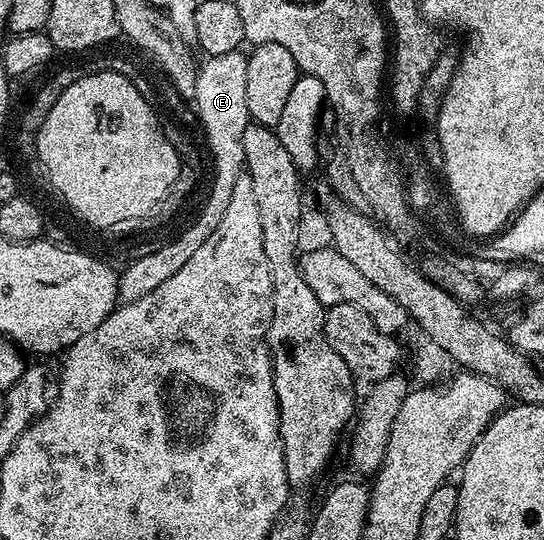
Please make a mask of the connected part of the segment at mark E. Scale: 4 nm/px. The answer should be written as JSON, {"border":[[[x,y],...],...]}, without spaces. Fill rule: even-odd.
{"border":[[[235,50],[222,56],[205,57],[196,71],[198,84],[194,88],[194,113],[198,126],[204,129],[212,162],[216,165],[216,179],[208,194],[208,206],[212,210],[212,216],[210,214],[208,220],[211,225],[221,223],[222,216],[226,216],[226,208],[230,208],[230,200],[234,196],[234,184],[238,184],[246,170],[242,135],[250,125],[246,104],[247,63],[248,54]]]}

